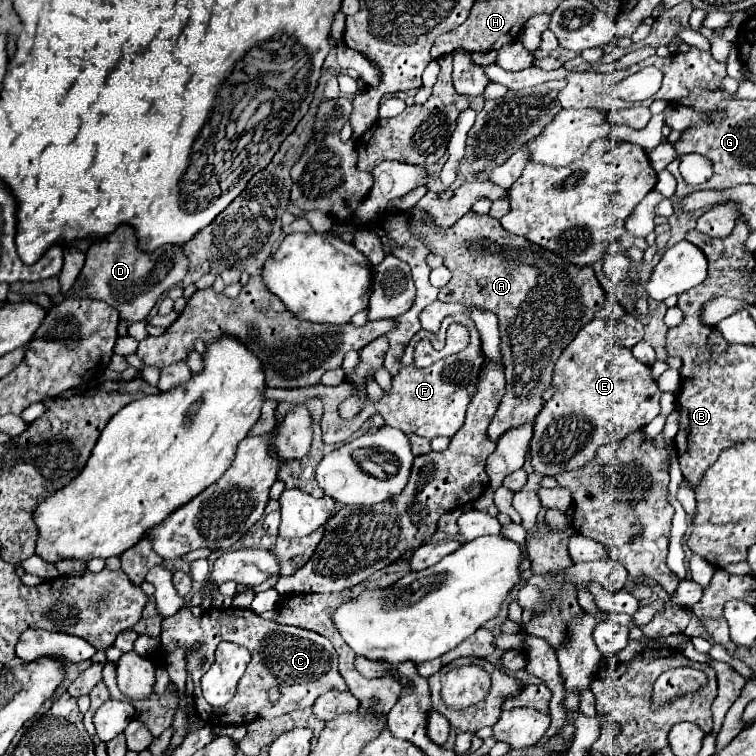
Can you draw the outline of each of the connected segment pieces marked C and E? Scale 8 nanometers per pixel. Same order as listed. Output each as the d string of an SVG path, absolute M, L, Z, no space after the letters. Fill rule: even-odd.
M184 606L174 616L168 616L162 620L162 648L170 652L180 646L186 648L186 670L194 680L194 706L198 710L196 714L204 724L210 724L210 726L248 724L256 718L272 720L282 714L312 706L322 692L328 692L334 688L346 690L346 682L338 672L338 654L324 636L312 630L302 630L296 626L284 626L272 620L264 620L252 610L210 608L200 618L196 618ZM222 640L230 640L248 648L252 654L252 660L238 682L236 696L218 710L218 708L212 708L202 698L200 678L206 672L206 668L214 662L214 650ZM194 644L198 644L196 650L192 650ZM202 658L206 658L204 666L200 666ZM274 686L280 690L278 702L270 702L268 698L268 692Z
M592 320L578 332L574 342L558 358L552 384L562 390L552 396L538 414L534 422L534 438L530 444L532 466L540 476L558 476L560 472L582 468L596 458L600 446L610 442L620 446L626 436L642 430L660 412L660 390L650 378L650 366L636 360L630 348L618 344L618 338L614 336L612 324L608 320Z

